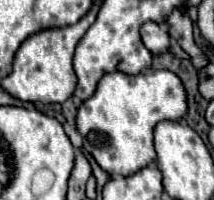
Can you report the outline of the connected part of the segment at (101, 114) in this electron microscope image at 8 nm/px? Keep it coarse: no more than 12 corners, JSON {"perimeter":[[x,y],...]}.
{"perimeter":[[175,73],[103,75],[79,105],[83,149],[127,177],[181,119]]}

